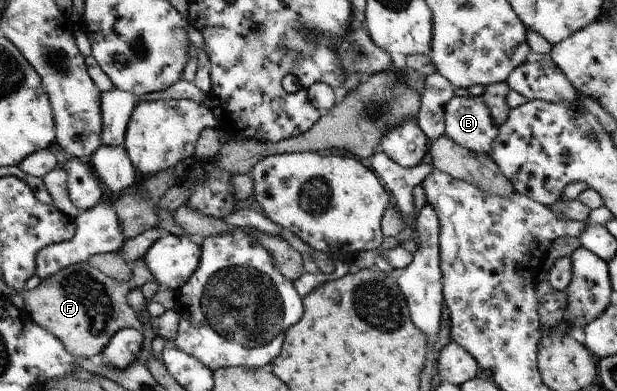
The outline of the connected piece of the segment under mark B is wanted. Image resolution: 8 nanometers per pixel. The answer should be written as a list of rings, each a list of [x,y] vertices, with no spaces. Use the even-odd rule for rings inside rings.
[[[454,95],[445,106],[445,135],[473,153],[488,155],[494,149],[499,125],[494,122],[483,95]]]

